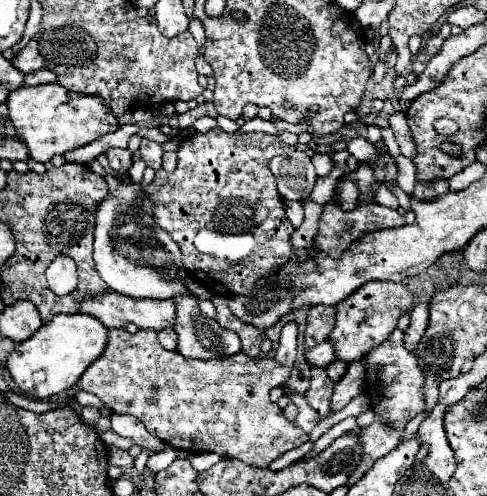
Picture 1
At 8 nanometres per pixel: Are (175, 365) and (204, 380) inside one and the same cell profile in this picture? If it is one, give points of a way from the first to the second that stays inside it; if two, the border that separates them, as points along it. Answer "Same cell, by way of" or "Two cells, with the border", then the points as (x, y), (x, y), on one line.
Same cell, by way of (190, 371)

